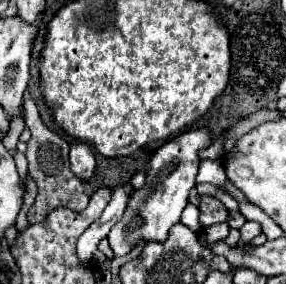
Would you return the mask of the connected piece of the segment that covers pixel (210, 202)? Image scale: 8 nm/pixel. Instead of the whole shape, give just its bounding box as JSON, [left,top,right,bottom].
[200,196,228,228]

